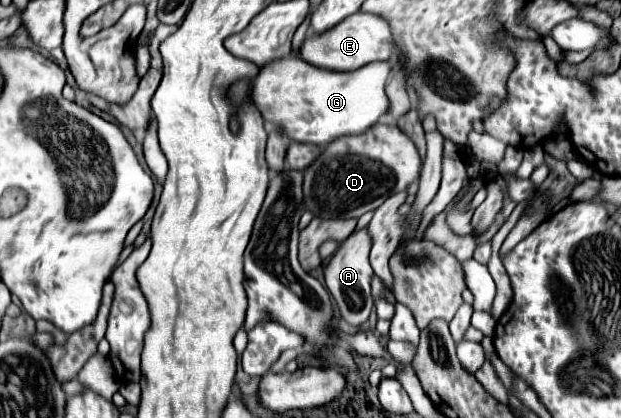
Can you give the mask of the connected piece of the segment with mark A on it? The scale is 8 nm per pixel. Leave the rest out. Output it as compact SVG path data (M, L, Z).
M367 229L357 231L343 241L343 245L337 249L333 259L325 267L325 285L337 303L339 315L343 321L355 327L363 325L373 309L373 297L369 289L369 279L373 275L373 269L369 265L369 249L371 249L371 239L367 235Z

